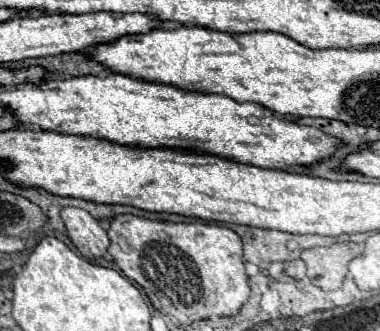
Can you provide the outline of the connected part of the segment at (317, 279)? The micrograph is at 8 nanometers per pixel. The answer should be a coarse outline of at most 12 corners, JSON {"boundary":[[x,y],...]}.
{"boundary":[[351,241],[301,253],[321,289],[341,287],[361,247]]}

